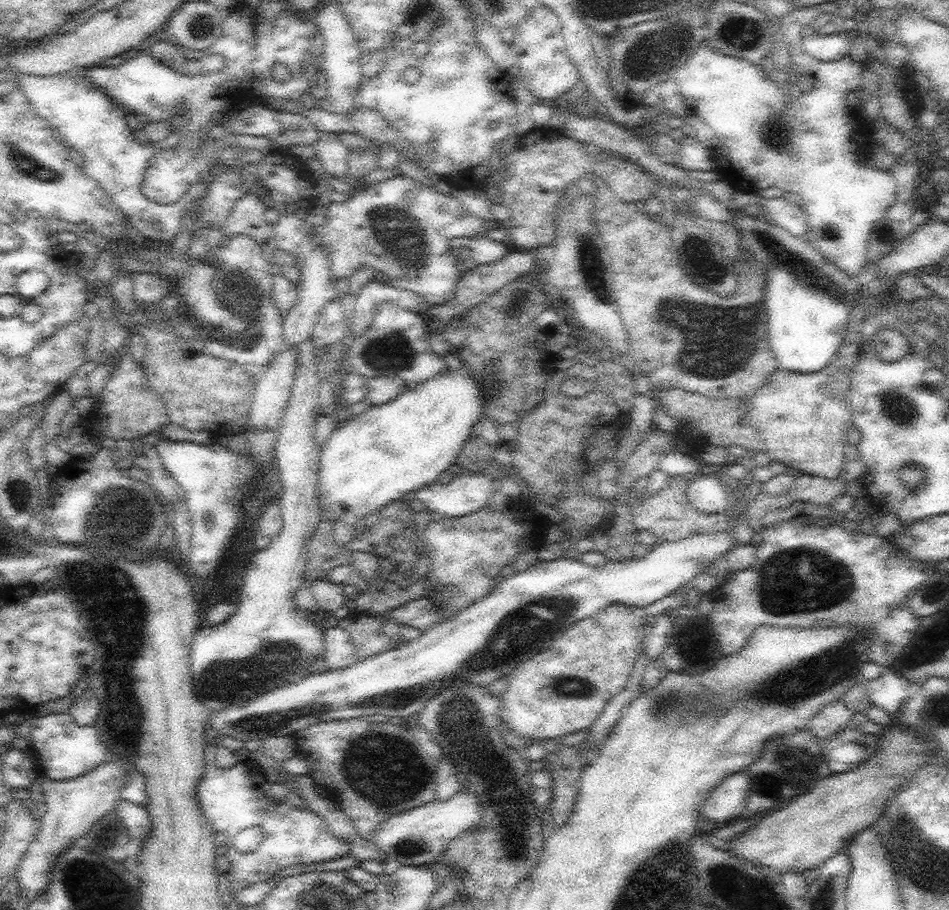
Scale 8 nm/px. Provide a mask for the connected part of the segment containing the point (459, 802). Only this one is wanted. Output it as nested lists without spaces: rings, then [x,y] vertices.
[[[459,789],[448,800],[435,799],[424,806],[387,818],[373,832],[372,841],[378,849],[385,852],[388,860],[398,861],[402,866],[420,866],[440,860],[441,854],[457,836],[477,826],[481,821],[481,814],[483,810],[478,804],[478,794]]]

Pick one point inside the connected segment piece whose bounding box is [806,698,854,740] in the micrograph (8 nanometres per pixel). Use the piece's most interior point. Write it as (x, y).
(836, 716)

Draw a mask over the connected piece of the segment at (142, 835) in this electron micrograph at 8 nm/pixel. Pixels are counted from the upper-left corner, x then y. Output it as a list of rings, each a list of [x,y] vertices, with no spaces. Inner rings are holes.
[[[120,799],[115,806],[115,811],[119,821],[126,826],[131,841],[142,848],[152,828],[152,819],[146,805]]]

